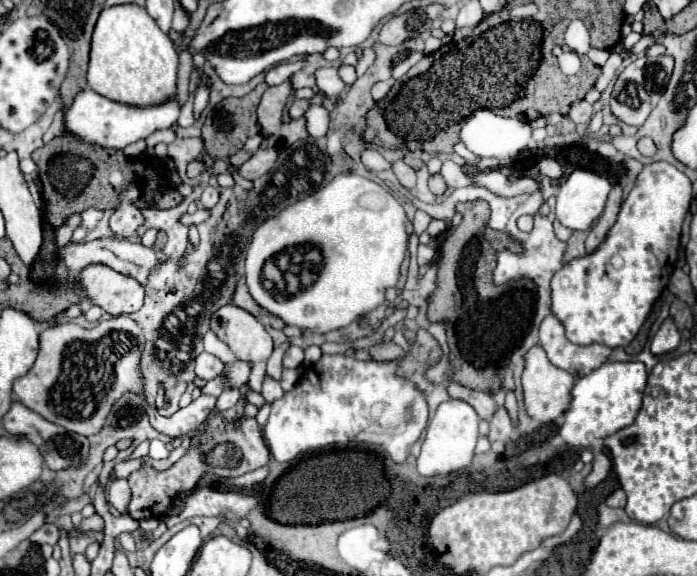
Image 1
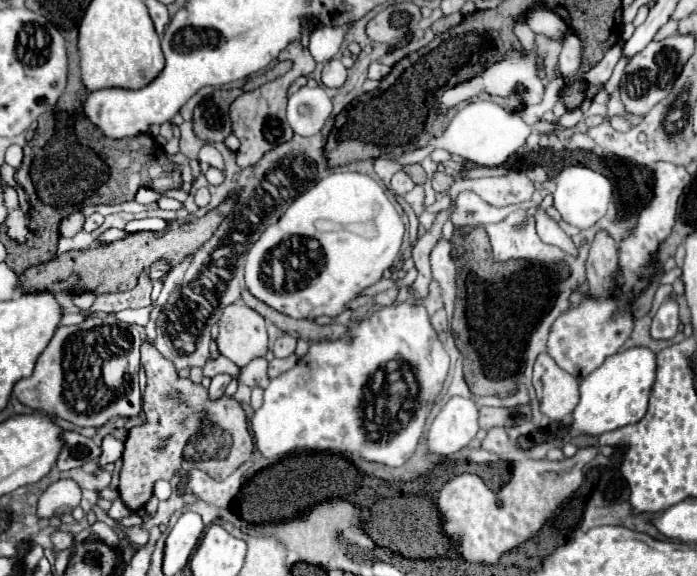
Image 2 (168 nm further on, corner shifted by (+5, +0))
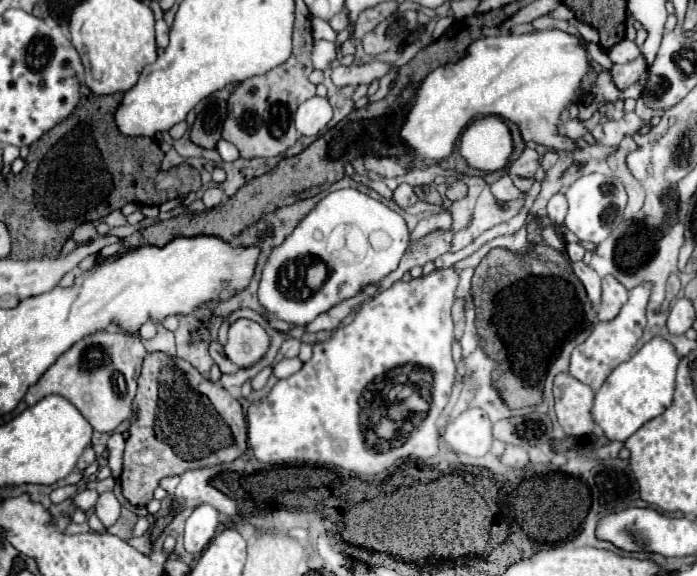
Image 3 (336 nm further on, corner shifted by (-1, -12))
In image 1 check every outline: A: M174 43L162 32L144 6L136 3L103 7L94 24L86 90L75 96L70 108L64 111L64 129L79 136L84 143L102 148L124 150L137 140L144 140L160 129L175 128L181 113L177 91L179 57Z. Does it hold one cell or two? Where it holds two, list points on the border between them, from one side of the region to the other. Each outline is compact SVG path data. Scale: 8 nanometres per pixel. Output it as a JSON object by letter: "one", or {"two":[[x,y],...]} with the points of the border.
{"A":{"two":[[88,87],[115,101],[140,106],[160,103],[176,95]]}}

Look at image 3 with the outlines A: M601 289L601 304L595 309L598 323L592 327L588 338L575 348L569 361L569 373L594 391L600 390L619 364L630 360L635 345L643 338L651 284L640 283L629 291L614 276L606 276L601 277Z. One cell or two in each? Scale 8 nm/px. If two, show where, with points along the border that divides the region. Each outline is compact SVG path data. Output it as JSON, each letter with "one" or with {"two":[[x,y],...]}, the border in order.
{"A":{"two":[[629,291],[627,299],[613,319],[607,322],[598,321]]}}

